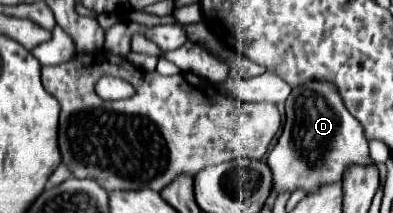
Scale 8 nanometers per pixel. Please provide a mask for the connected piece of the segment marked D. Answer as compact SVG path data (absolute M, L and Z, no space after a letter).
M304 84L294 88L286 100L284 130L266 158L272 172L272 192L304 190L312 194L322 184L336 184L344 180L348 166L372 166L374 160L368 152L368 140L362 124L344 108L332 84Z

